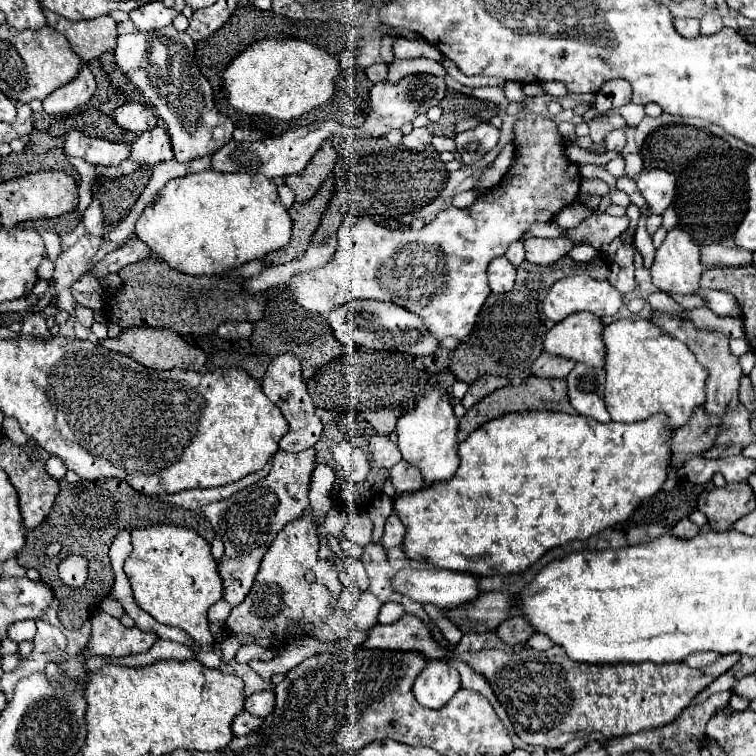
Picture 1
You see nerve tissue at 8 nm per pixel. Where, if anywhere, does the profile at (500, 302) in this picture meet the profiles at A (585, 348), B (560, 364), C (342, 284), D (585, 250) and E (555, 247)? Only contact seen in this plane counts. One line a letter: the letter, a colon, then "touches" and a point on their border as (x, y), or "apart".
A: touches (543, 341)
B: touches (533, 362)
C: touches (476, 319)
D: touches (582, 261)
E: touches (545, 264)

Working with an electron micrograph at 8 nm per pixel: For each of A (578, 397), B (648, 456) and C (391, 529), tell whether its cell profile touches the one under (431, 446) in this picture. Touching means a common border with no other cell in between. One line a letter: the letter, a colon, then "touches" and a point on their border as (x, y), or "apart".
A: apart
B: touches (456, 469)
C: apart

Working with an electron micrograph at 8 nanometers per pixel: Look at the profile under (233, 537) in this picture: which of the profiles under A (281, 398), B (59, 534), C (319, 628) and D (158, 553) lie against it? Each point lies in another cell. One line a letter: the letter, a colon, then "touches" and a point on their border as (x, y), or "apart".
A: touches (296, 452)
B: touches (208, 521)
C: touches (264, 555)
D: touches (219, 577)

